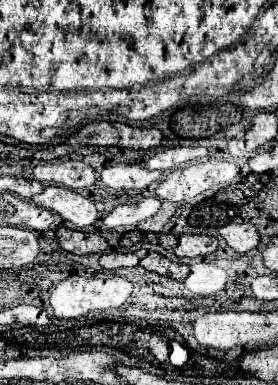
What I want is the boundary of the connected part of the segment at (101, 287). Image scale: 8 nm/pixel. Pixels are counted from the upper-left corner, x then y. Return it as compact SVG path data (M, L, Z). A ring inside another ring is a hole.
M70 276L60 282L50 296L50 304L56 318L80 318L88 312L120 308L128 296L120 296L132 290L132 282L122 276L110 278L82 278Z

